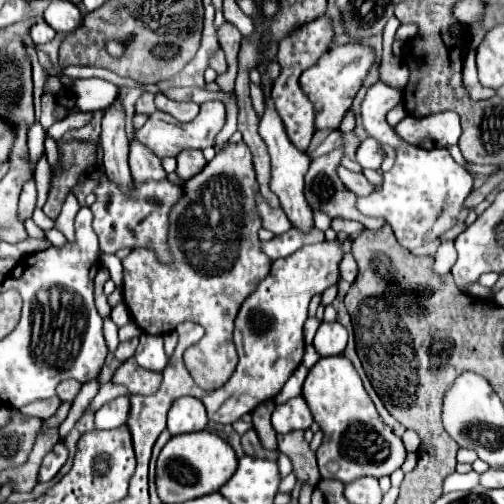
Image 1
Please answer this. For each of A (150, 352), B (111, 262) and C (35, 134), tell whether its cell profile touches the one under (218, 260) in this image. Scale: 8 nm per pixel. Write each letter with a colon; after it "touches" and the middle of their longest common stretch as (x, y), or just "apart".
A: touches (151, 334)
B: touches (123, 272)
C: apart

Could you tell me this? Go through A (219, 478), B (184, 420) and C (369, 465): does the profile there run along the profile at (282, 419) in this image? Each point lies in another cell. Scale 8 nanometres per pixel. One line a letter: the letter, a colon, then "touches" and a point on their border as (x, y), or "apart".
A: apart
B: apart
C: touches (308, 406)

